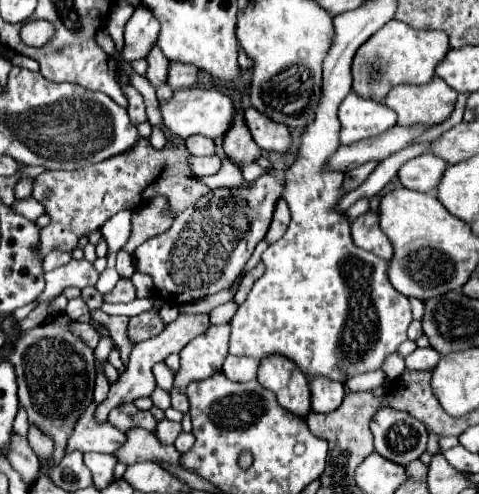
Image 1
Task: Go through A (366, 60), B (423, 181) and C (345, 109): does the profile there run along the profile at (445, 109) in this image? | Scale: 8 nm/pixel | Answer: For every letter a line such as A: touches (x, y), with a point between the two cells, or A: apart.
A: touches (407, 84)
B: apart
C: touches (391, 110)

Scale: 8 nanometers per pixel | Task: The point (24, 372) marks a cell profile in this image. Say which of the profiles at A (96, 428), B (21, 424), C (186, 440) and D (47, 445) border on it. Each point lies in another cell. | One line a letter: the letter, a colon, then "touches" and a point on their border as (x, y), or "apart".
A: touches (75, 425)
B: touches (26, 412)
C: apart
D: touches (50, 437)

